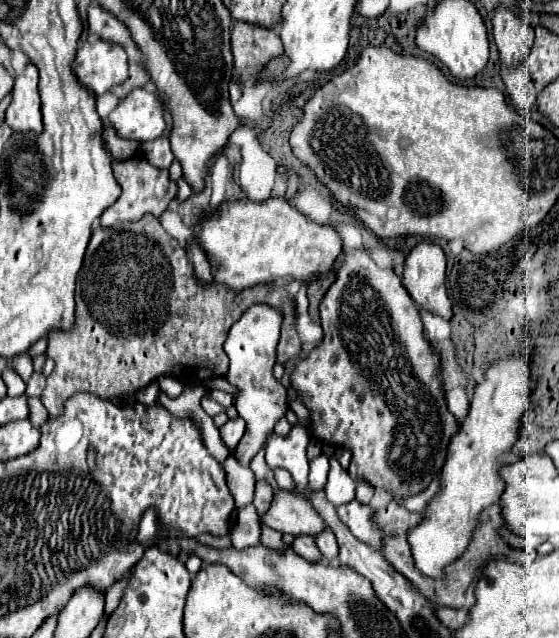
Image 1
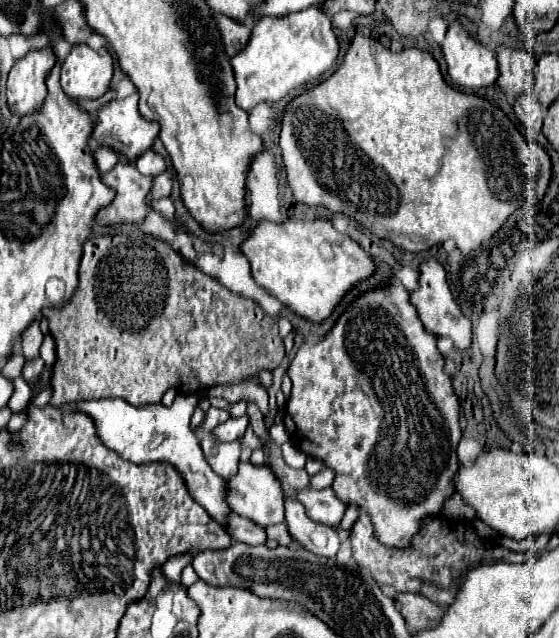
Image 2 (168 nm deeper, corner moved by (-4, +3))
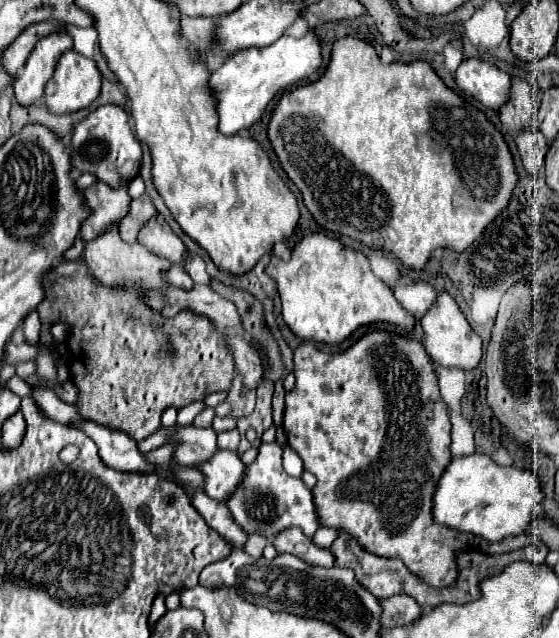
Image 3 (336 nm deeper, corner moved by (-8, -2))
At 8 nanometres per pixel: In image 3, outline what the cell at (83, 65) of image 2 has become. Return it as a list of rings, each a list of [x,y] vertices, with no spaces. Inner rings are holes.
[[[68,50],[58,66],[56,72],[52,76],[52,80],[46,86],[46,104],[54,114],[68,114],[68,112],[76,112],[82,108],[88,108],[98,96],[100,96],[100,88],[102,88],[102,74],[96,66],[96,60],[86,58],[74,50]]]

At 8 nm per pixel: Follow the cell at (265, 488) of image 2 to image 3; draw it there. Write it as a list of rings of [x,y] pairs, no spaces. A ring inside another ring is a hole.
[[[230,450],[216,452],[212,460],[208,460],[206,464],[200,464],[198,468],[206,476],[204,492],[218,502],[226,502],[226,496],[238,488],[246,472],[246,466],[240,460],[240,456]]]

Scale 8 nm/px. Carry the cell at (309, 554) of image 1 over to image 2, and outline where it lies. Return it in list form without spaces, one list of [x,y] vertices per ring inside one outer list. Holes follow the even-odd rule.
[[[284,523],[280,525],[268,525],[264,527],[268,539],[276,539],[280,545],[288,545],[288,547],[296,547],[296,543],[292,543],[292,539],[288,539],[288,529],[284,527]]]

